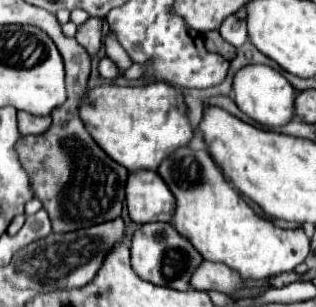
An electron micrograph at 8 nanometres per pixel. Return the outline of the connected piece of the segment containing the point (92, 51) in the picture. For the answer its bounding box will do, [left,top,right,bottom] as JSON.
[76,18,102,56]

